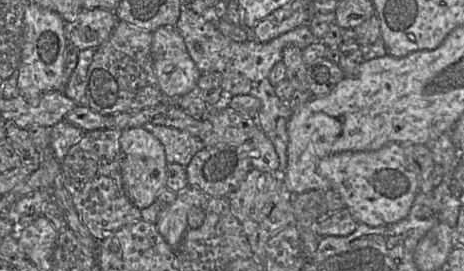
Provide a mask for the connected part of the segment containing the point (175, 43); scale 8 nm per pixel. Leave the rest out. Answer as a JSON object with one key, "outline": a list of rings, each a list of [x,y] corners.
{"outline":[[[161,26],[152,33],[151,57],[165,99],[185,95],[201,76],[175,26]]]}

